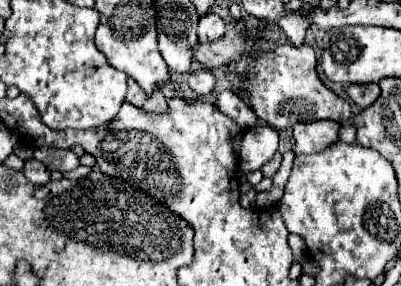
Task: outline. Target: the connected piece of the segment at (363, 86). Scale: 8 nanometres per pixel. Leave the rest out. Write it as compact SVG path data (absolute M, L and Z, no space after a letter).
M352 83L352 85L346 85L346 93L352 99L352 103L364 109L372 101L376 101L376 97L380 97L380 85L378 83Z

